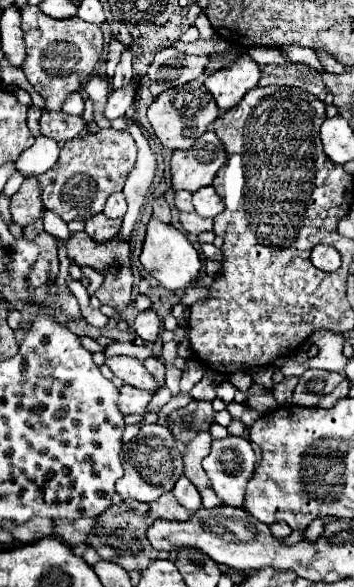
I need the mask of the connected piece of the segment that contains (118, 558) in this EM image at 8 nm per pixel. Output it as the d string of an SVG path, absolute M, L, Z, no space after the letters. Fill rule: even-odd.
M163 493L153 503L139 503L135 499L125 499L121 505L109 505L99 517L93 531L87 537L87 545L93 547L105 561L115 561L125 571L143 571L157 559L169 557L169 553L157 551L149 545L147 529L157 519L171 519L171 521L187 521L193 513L183 509L173 493Z

